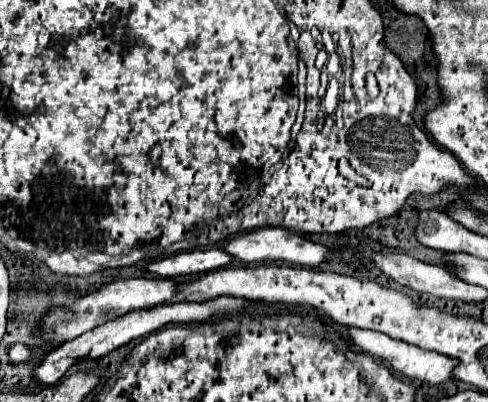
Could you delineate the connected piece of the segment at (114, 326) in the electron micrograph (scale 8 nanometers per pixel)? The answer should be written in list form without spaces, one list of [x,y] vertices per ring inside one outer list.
[[[212,299],[210,303],[200,303],[200,305],[178,303],[178,307],[162,307],[162,305],[158,305],[158,307],[148,309],[148,311],[144,311],[144,309],[130,311],[130,313],[120,315],[120,317],[116,317],[116,319],[112,319],[112,321],[106,321],[104,325],[94,327],[94,329],[82,333],[78,339],[72,339],[72,341],[64,343],[62,347],[54,349],[54,351],[36,367],[36,371],[32,373],[32,379],[34,379],[36,383],[42,383],[42,385],[54,385],[54,383],[58,383],[58,381],[66,375],[66,371],[68,371],[76,361],[80,361],[80,359],[100,359],[100,357],[108,355],[110,351],[114,351],[114,349],[118,349],[118,347],[122,347],[122,345],[126,345],[126,343],[130,343],[130,341],[134,341],[134,339],[138,339],[138,337],[142,337],[142,335],[150,335],[150,333],[158,331],[160,327],[168,325],[168,323],[210,321],[216,313],[240,311],[240,309],[246,307],[246,305],[250,305],[250,303],[246,303],[244,299]]]

